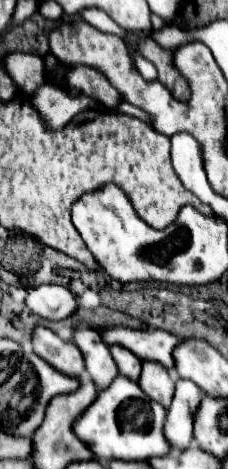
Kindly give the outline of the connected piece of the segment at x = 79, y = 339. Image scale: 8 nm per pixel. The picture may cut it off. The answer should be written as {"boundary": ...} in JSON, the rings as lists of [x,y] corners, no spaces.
{"boundary":[[[79,328],[73,332],[73,342],[85,358],[85,368],[97,390],[105,390],[119,374],[117,364],[109,352],[109,346],[101,340],[99,332],[93,328]]]}

